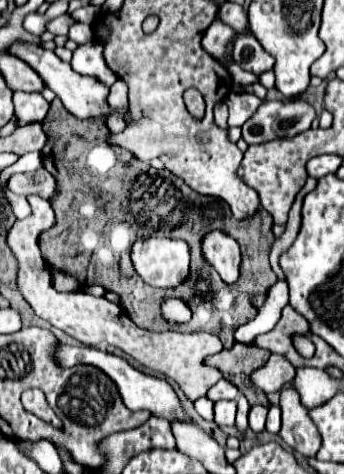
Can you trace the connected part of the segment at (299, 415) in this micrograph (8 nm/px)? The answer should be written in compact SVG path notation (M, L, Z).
M282 389L280 409L282 429L278 435L282 437L282 441L288 443L294 451L302 453L304 457L314 457L320 449L320 435L306 409L302 407L296 389Z

